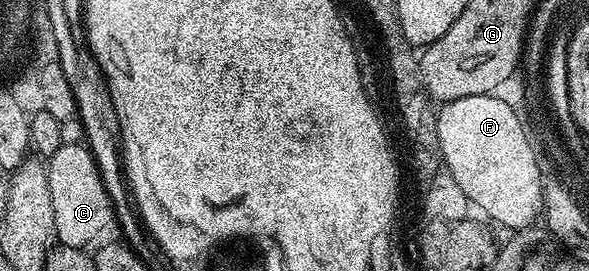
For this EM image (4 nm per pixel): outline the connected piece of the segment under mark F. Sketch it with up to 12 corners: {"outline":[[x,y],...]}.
{"outline":[[494,94],[436,115],[439,158],[509,229],[544,209],[517,108]]}

